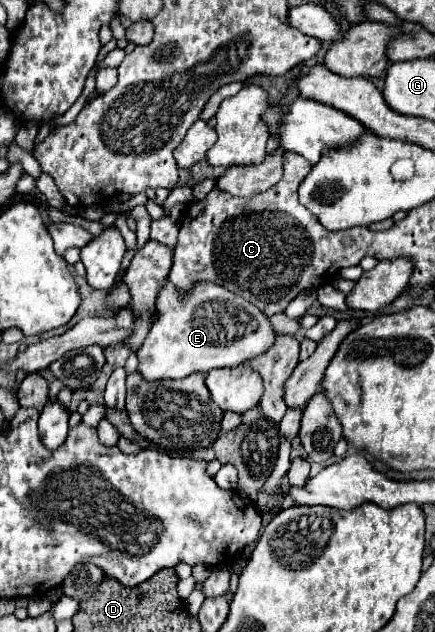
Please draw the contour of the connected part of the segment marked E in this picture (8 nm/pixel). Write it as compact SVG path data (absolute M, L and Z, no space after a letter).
M166 280L162 290L156 296L156 310L158 320L151 327L146 339L136 356L140 360L138 372L150 380L164 380L164 378L184 378L192 372L208 374L214 368L228 368L242 364L262 352L266 352L274 344L274 330L268 324L268 318L264 314L258 314L250 302L244 298L238 298L230 290L222 290L220 286L214 286L212 282L196 284L190 296L180 296L174 286Z

